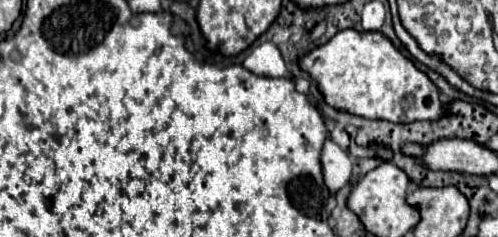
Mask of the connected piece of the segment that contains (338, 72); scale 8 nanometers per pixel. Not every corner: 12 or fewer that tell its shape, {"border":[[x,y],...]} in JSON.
{"border":[[339,31],[299,67],[339,111],[443,115],[439,89],[381,31]]}

